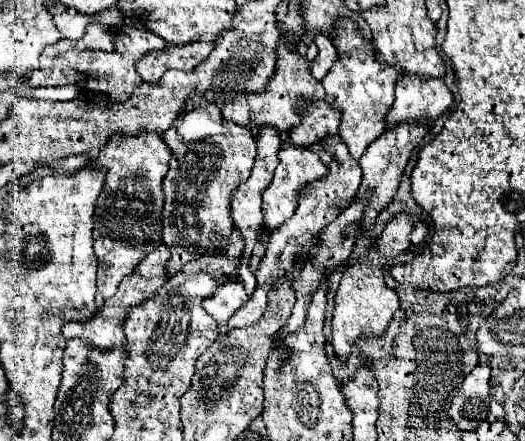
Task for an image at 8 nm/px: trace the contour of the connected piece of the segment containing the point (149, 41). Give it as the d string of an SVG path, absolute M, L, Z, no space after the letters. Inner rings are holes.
M123 25L114 35L116 52L105 52L100 50L92 50L92 52L66 52L54 59L54 65L48 69L36 69L32 73L28 86L31 88L62 86L62 84L76 84L82 90L94 90L94 92L104 92L108 94L112 100L124 100L130 98L132 90L142 84L140 74L134 70L136 68L136 60L156 48L164 48L168 46L164 40L160 42L160 38L138 28Z

